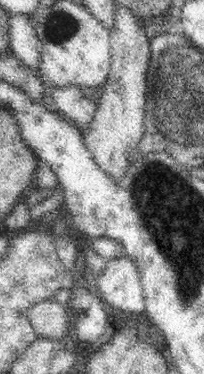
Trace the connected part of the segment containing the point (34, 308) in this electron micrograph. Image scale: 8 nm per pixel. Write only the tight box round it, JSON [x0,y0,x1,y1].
[27,299,70,339]

